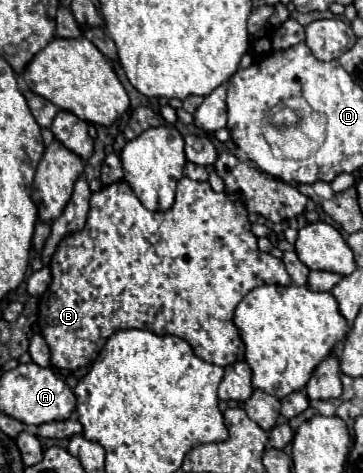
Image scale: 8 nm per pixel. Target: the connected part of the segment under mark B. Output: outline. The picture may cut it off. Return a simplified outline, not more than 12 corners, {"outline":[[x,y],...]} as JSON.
{"outline":[[182,178],[166,212],[92,194],[38,326],[52,366],[126,328],[216,366],[256,286],[290,286],[246,206]]}

